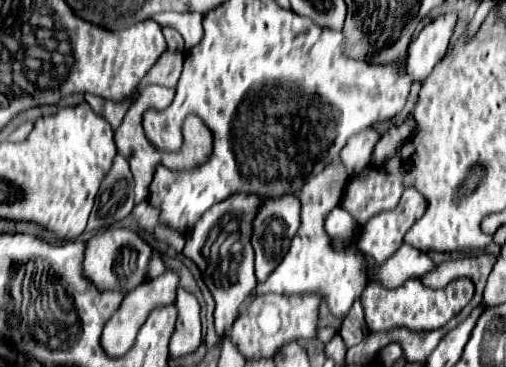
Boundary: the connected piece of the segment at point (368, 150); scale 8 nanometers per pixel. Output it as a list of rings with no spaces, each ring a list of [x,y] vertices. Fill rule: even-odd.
[[[367,128],[345,144],[345,148],[341,150],[341,162],[343,162],[343,166],[347,166],[349,176],[359,174],[363,168],[367,168],[371,164],[371,154],[373,154],[373,148],[379,142],[379,138],[381,138],[381,134],[375,128]]]

